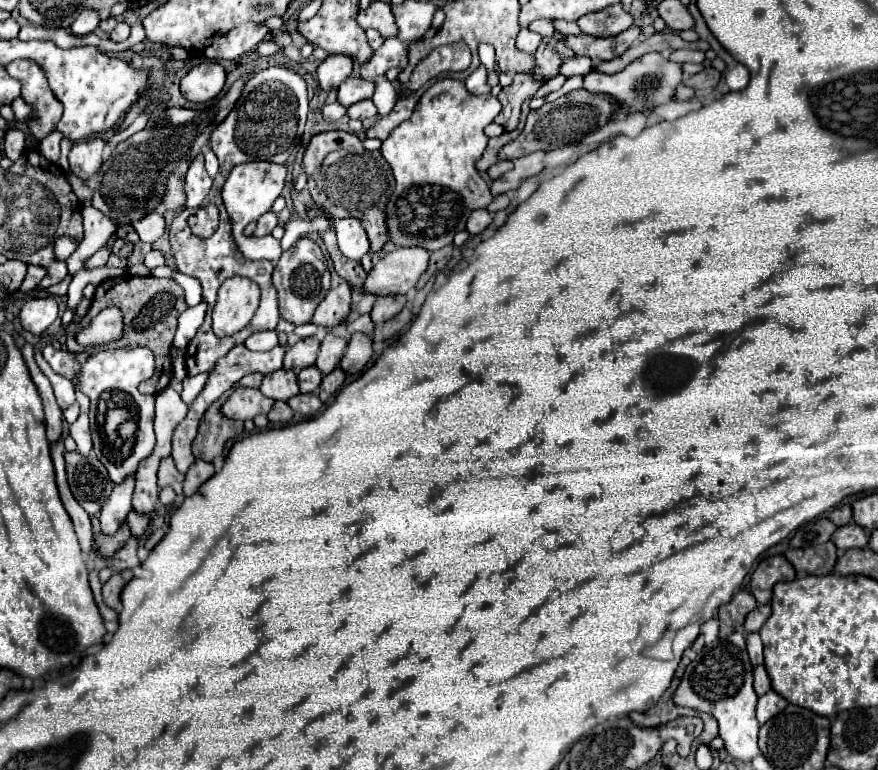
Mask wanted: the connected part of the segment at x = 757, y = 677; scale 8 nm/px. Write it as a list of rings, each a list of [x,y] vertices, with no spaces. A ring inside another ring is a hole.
[[[758,666],[758,668],[754,670],[754,692],[756,692],[758,696],[762,696],[762,694],[766,694],[768,690],[770,690],[768,672],[766,672],[764,666]]]

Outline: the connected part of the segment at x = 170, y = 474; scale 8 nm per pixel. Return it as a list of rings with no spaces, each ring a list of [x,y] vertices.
[[[166,456],[160,460],[160,468],[158,468],[158,486],[164,488],[164,486],[172,486],[174,492],[176,492],[176,500],[180,502],[184,498],[182,494],[182,482],[184,482],[184,474],[180,474],[174,466],[174,460],[172,456]]]

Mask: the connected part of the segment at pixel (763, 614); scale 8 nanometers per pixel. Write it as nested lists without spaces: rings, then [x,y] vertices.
[[[758,606],[756,610],[752,610],[748,616],[746,616],[746,622],[744,622],[744,630],[746,632],[758,632],[764,622],[768,620],[770,616],[770,606]]]

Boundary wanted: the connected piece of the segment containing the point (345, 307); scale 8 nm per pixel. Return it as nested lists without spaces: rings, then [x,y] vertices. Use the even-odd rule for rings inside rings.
[[[346,282],[330,288],[328,296],[320,302],[320,306],[314,312],[312,322],[316,326],[328,326],[334,328],[342,324],[350,316],[350,286]]]

